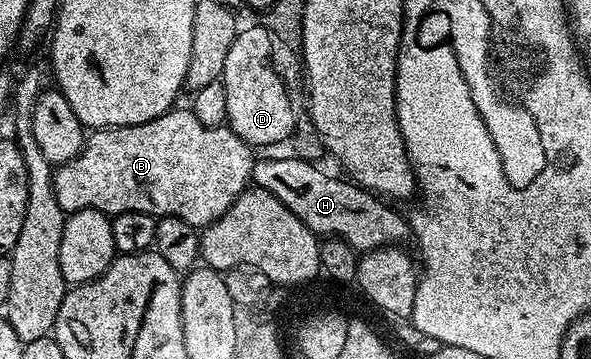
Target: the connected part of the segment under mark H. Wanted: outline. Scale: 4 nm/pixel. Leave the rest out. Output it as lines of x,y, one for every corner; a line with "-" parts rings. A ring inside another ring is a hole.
293,154
274,156
271,160
258,158
250,178
253,187
268,190
268,194
280,198
280,202
284,202
284,206
288,206
288,210
292,210
292,214
296,214
315,236
342,240
359,254
371,252
373,248
398,246
406,242
402,240
411,239
407,217
389,208
394,206
385,199
367,192
349,179
333,180
318,168
317,163
298,160

